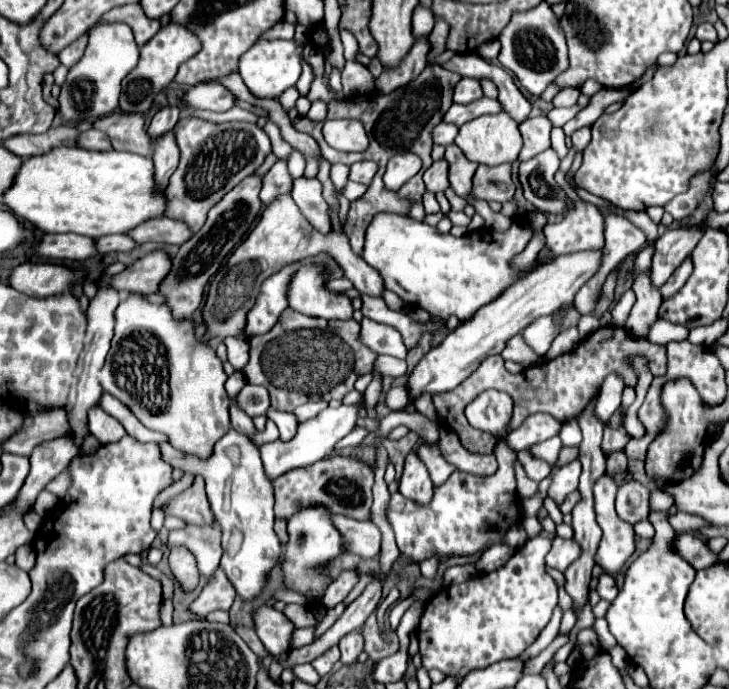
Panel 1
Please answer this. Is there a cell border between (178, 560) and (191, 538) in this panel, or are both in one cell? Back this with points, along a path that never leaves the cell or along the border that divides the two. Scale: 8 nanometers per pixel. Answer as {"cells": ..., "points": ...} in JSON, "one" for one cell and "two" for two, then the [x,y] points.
{"cells":"two","points":[[171,549],[177,547],[186,547],[196,557],[197,565],[199,565],[201,575]]}

